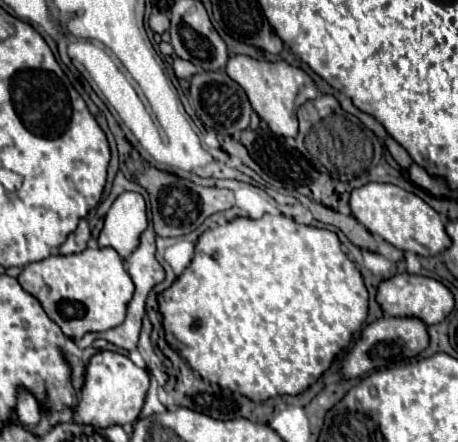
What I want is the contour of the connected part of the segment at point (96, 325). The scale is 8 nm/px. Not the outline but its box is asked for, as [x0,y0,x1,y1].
[18,248,134,338]

